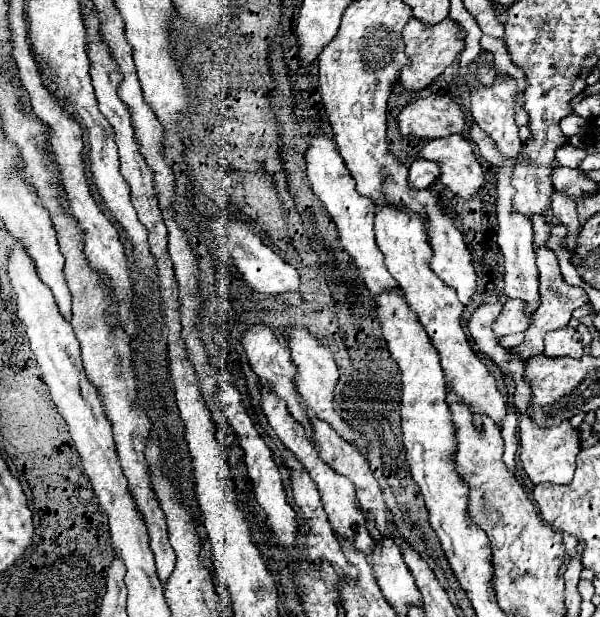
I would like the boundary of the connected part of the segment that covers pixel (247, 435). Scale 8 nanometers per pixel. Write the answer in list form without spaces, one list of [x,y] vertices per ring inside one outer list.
[[[245,406],[243,408],[227,408],[225,410],[225,416],[229,420],[229,424],[233,426],[235,434],[239,436],[239,442],[241,442],[241,448],[245,450],[245,466],[249,470],[249,478],[255,486],[255,496],[257,496],[257,502],[261,504],[261,508],[267,512],[267,522],[269,522],[269,528],[271,532],[277,536],[279,544],[281,546],[287,546],[287,544],[293,544],[297,540],[297,528],[299,528],[299,522],[297,522],[297,514],[295,510],[287,504],[285,500],[285,490],[283,490],[283,484],[281,484],[281,474],[279,474],[279,468],[277,464],[273,462],[273,456],[271,456],[271,450],[267,448],[267,444],[263,442],[263,438],[259,436],[259,432],[255,430],[251,418],[247,416],[247,410]]]

